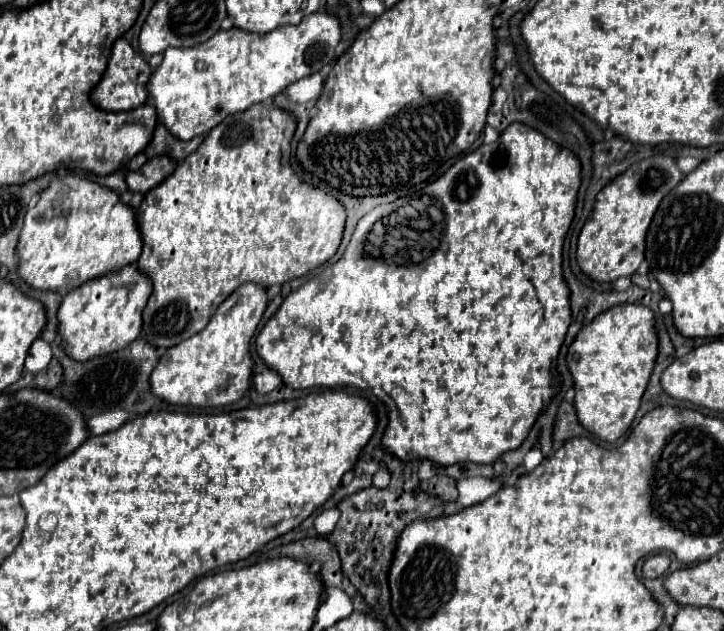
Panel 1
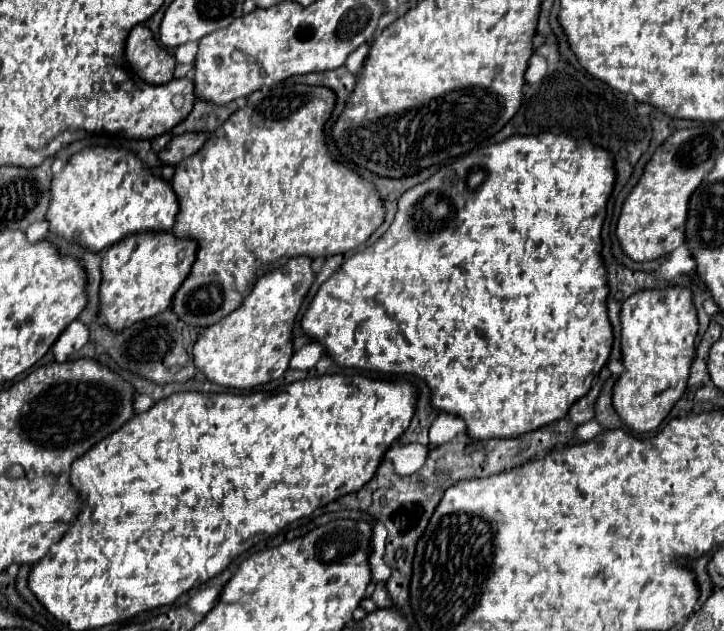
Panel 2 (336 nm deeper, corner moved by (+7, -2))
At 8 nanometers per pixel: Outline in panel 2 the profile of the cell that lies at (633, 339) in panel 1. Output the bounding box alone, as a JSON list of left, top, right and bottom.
[613,287,697,433]

